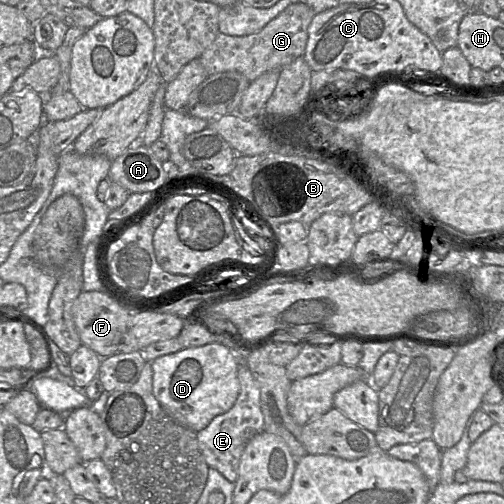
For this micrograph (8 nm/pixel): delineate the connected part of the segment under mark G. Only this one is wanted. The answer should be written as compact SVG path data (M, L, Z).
M302 2L293 3L257 33L246 36L219 33L199 60L208 75L236 71L252 82L262 74L274 69L282 69L299 56L304 55L308 40L308 27L315 14L309 5Z

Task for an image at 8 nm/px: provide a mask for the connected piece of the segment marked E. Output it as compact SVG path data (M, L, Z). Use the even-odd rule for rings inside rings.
M245 363L238 367L239 394L234 405L225 413L217 415L207 427L197 432L200 450L209 467L215 468L228 481L234 483L238 478L238 467L242 452L249 440L264 430L264 416L260 407L260 389L257 381Z

